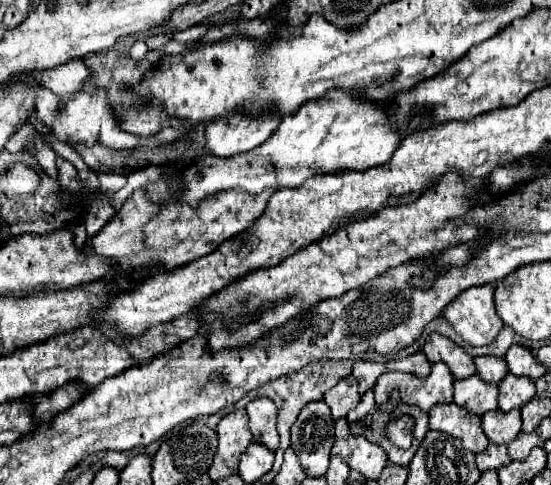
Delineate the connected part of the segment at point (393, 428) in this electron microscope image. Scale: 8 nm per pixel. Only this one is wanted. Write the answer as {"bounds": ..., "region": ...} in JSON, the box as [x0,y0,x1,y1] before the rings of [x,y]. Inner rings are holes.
{"bounds":[385,415,413,449],"region":[[[397,415],[385,427],[387,438],[397,447],[406,449],[413,439],[413,417],[411,415]]]}

